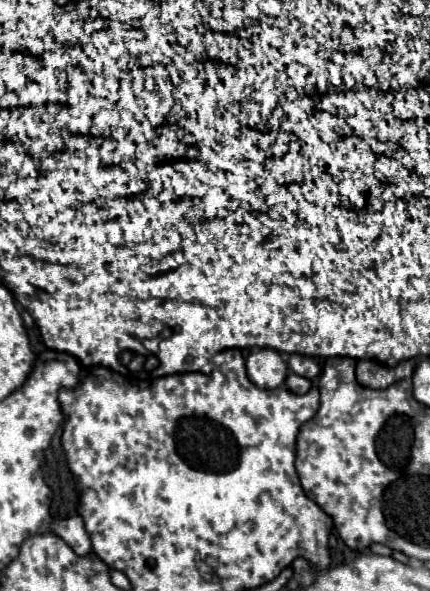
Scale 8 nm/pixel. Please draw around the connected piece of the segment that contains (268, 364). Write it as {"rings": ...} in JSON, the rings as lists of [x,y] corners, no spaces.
{"rings":[[[256,350],[246,358],[246,372],[248,372],[248,362],[250,362],[250,374],[248,378],[258,386],[258,388],[278,388],[284,384],[284,378],[288,374],[288,366],[282,360],[282,356],[276,350]]]}

